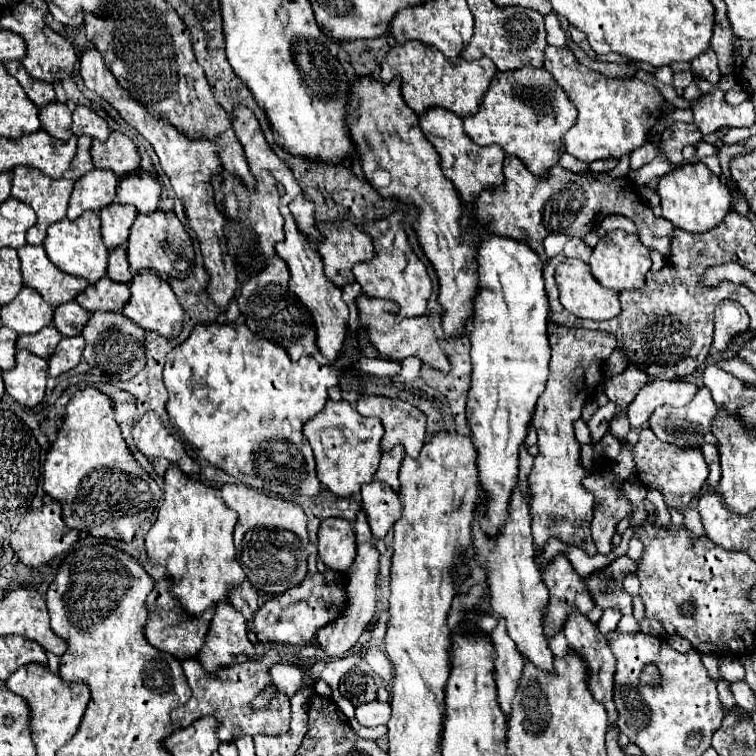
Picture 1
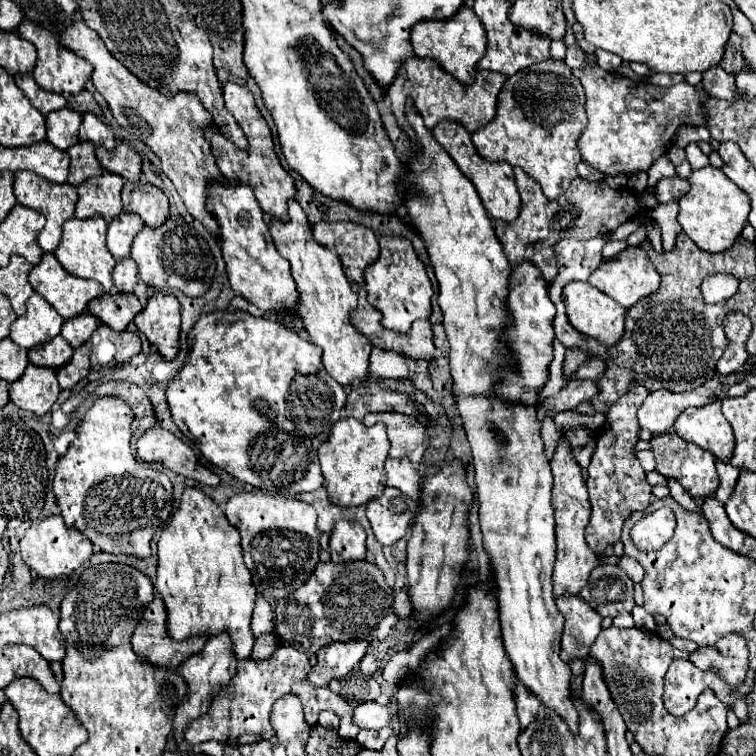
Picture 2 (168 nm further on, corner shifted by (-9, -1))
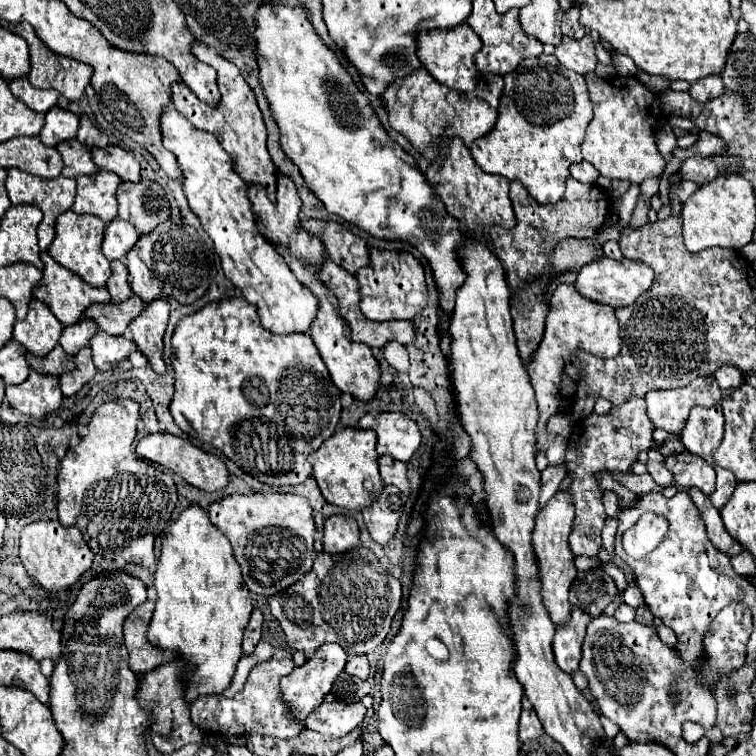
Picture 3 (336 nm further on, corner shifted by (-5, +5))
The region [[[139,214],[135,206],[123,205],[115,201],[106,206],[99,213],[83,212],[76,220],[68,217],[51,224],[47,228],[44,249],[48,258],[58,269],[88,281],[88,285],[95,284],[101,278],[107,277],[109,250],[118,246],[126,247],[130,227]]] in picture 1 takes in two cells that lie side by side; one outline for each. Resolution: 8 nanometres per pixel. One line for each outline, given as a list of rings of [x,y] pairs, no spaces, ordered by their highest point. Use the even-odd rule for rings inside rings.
[[[117,201],[99,211],[102,240],[108,251],[118,246],[126,247],[130,227],[137,214],[135,206],[123,205]]]
[[[86,211],[76,220],[72,221],[66,217],[51,224],[47,228],[47,236],[43,245],[52,264],[66,274],[86,279],[88,285],[95,284],[101,278],[107,277],[109,251],[102,240],[99,213]]]

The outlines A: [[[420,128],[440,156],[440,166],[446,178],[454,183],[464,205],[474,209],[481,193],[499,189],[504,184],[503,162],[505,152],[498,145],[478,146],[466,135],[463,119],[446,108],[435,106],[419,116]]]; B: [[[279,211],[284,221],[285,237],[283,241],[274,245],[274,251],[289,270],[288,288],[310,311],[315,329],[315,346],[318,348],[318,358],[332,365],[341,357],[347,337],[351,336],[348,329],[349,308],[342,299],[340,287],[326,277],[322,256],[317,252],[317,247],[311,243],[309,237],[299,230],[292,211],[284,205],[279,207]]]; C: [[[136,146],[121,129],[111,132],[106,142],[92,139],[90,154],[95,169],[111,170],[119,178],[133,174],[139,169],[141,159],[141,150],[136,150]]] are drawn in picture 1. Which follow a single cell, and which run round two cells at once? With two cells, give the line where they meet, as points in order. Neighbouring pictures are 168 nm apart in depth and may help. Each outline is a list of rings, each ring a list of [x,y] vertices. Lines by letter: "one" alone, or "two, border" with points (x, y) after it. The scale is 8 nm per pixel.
A: one
B: one
C: one

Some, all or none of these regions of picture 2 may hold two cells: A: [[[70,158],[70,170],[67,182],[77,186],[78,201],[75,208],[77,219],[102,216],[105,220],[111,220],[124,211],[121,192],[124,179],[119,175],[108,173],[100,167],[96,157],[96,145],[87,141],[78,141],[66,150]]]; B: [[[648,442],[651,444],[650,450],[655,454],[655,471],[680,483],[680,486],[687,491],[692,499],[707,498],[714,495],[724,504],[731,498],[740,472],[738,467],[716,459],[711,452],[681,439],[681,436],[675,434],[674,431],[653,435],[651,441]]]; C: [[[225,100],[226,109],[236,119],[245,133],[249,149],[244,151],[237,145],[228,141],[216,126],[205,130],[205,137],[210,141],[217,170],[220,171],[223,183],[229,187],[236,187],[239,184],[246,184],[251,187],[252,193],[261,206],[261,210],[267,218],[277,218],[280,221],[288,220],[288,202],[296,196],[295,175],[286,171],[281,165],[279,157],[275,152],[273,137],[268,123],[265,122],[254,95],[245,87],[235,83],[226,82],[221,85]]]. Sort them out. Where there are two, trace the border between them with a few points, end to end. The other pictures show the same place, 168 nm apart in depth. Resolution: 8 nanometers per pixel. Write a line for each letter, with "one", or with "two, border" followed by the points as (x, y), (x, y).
A: two, border (103, 170), (101, 174), (86, 178), (77, 186)
B: two, border (716, 459), (715, 468), (718, 485), (714, 490), (714, 494)
C: one

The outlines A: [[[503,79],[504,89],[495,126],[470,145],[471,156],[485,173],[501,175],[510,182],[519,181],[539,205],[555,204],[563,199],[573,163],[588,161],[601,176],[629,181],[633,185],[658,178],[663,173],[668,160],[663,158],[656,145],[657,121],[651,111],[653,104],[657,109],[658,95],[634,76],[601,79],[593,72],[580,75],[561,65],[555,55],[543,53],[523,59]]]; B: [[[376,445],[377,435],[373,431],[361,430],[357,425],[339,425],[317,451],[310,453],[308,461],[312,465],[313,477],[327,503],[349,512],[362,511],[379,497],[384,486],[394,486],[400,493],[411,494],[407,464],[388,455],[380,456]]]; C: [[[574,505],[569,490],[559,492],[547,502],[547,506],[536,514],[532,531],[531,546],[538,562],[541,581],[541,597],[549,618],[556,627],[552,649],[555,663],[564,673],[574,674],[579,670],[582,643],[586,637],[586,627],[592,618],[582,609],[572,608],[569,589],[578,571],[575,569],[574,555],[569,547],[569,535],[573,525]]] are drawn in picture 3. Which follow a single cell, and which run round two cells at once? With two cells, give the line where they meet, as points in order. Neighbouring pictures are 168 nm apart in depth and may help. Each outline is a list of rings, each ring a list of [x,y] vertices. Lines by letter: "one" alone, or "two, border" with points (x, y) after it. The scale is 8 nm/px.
A: two, border (584, 76), (593, 113), (580, 144), (584, 160)
B: two, border (380, 456), (377, 460), (377, 468), (384, 485)
C: two, border (572, 608), (568, 620), (556, 628)

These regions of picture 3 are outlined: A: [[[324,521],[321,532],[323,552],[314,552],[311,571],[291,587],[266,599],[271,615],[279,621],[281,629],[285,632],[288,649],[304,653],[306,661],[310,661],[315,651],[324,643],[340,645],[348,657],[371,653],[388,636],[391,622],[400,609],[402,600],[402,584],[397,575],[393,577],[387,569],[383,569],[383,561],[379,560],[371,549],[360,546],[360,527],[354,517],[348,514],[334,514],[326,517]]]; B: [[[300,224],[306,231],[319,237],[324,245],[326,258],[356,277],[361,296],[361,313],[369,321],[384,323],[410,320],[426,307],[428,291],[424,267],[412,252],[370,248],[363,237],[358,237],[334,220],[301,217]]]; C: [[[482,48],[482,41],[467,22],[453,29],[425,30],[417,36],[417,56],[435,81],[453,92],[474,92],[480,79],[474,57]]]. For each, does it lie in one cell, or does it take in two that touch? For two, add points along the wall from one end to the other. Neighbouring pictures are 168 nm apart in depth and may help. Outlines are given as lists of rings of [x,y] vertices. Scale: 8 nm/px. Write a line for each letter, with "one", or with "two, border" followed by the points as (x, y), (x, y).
A: two, border (359, 546), (336, 554), (323, 552)
B: two, border (370, 248), (370, 261), (353, 275)
C: one

